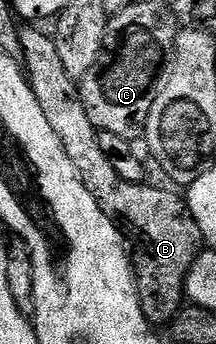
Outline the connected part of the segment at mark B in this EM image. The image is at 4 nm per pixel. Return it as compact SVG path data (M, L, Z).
M28 25L21 28L20 33L24 73L30 83L30 88L33 89L33 95L40 102L40 109L43 110L48 125L56 133L56 137L60 138L60 143L64 146L68 159L72 161L77 175L84 181L84 185L90 190L92 197L96 197L96 201L102 206L103 211L117 223L118 229L122 233L124 246L130 256L130 269L134 272L134 287L138 291L138 300L142 303L142 311L146 315L146 320L151 325L169 324L179 307L183 306L186 274L190 271L190 267L194 264L200 251L200 246L198 247L200 232L194 214L190 212L189 206L181 194L173 195L172 192L165 191L162 187L149 187L149 182L146 181L140 183L124 181L124 177L120 177L120 173L116 173L100 150L99 131L97 127L92 125L91 118L88 117L87 110L84 109L81 90L77 82L61 63L60 53L57 52L53 36L32 27L35 26Z

